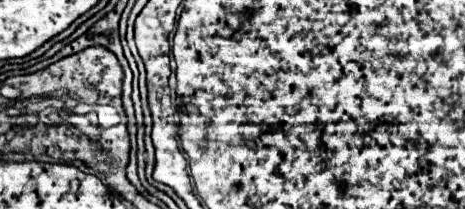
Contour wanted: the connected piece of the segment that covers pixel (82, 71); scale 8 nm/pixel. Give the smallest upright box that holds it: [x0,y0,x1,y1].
[28,47,128,121]

